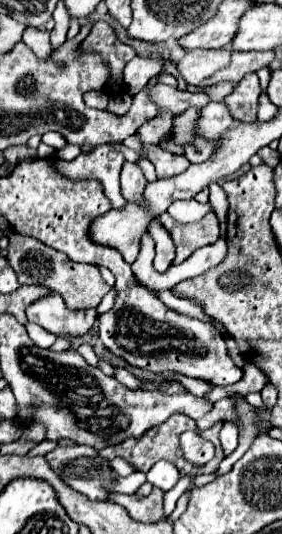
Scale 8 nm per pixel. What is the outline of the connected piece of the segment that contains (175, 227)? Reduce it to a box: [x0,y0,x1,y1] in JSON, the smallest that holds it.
[159,211,219,265]

